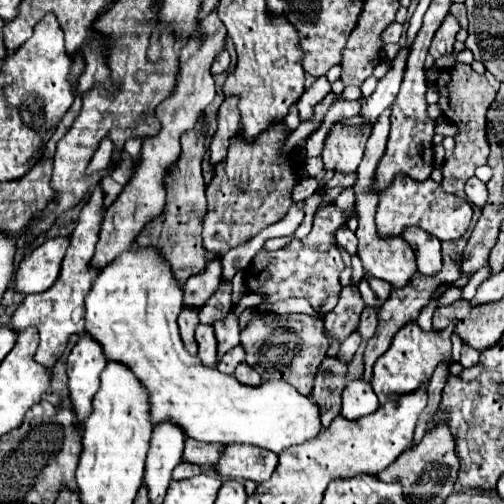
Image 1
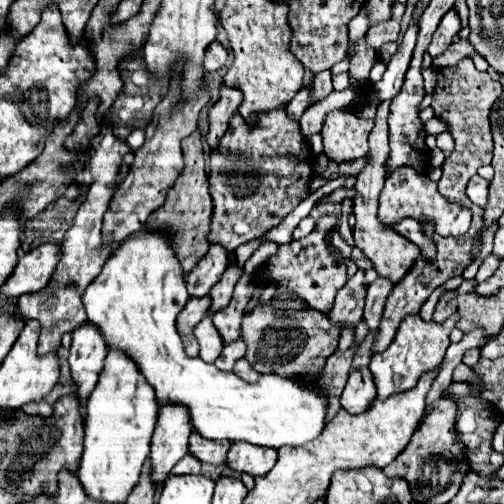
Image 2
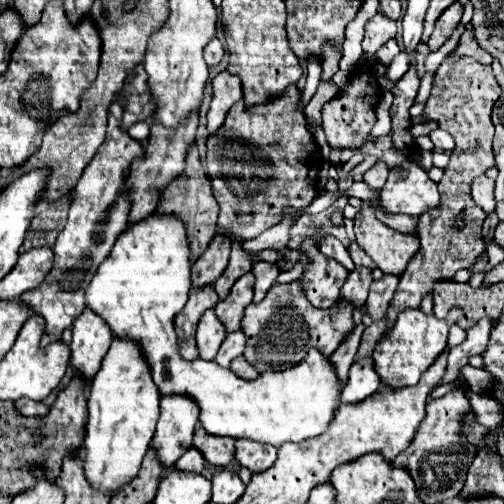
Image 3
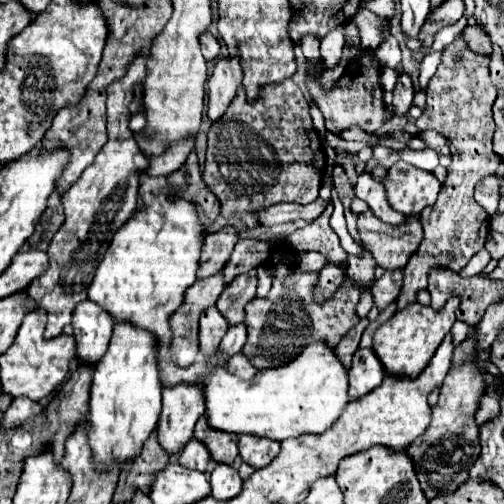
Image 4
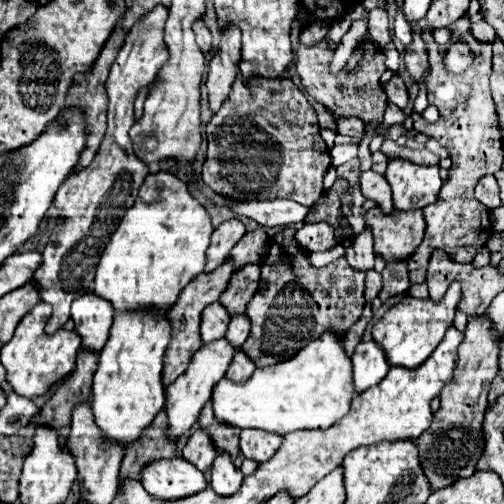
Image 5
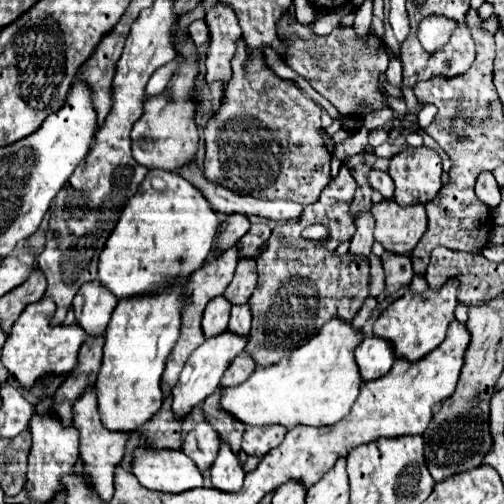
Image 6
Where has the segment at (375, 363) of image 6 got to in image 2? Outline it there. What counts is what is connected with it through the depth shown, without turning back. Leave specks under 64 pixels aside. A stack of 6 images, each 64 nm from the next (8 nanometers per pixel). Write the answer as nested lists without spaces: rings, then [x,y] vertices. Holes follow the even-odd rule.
[[[368,368],[352,370],[348,384],[340,396],[342,408],[350,414],[362,414],[372,406],[374,400],[376,400],[376,386],[370,370]]]

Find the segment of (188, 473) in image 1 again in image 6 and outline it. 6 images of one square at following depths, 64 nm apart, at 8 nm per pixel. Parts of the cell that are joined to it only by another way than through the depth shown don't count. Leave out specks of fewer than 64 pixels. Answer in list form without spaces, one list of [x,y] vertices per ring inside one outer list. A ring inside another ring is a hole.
[[[204,422],[204,424],[198,424],[192,432],[188,432],[184,444],[182,444],[182,450],[188,458],[194,460],[194,464],[198,466],[198,470],[208,470],[220,450],[220,438],[218,434],[214,432],[214,428]]]

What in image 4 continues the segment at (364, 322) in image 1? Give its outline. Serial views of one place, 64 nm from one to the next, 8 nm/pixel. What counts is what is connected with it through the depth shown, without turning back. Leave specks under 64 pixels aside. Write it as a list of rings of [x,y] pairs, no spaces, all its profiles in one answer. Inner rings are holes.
[[[402,270],[384,272],[384,276],[372,284],[372,300],[376,308],[382,312],[390,302],[394,302],[400,288],[402,288]]]

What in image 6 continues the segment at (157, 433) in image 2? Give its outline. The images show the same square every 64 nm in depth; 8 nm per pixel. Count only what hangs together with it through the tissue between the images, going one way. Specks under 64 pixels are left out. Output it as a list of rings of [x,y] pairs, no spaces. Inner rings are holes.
[[[224,332],[224,334],[216,336],[216,338],[208,338],[200,348],[196,348],[192,352],[192,356],[188,358],[188,362],[186,362],[182,374],[180,374],[178,384],[172,388],[172,412],[174,412],[174,416],[178,420],[186,418],[200,402],[206,400],[206,396],[210,396],[218,388],[224,370],[244,350],[246,342],[248,342],[246,336]]]

